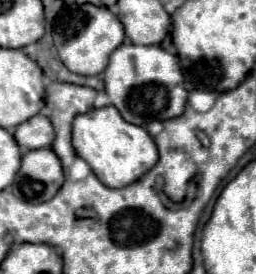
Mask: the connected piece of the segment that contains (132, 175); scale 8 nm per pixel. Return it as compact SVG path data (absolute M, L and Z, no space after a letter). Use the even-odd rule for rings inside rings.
M109 105L101 109L91 109L75 117L73 121L73 147L79 157L83 157L93 173L107 187L125 187L145 175L157 163L157 145L153 137L139 125L123 121L119 111Z

